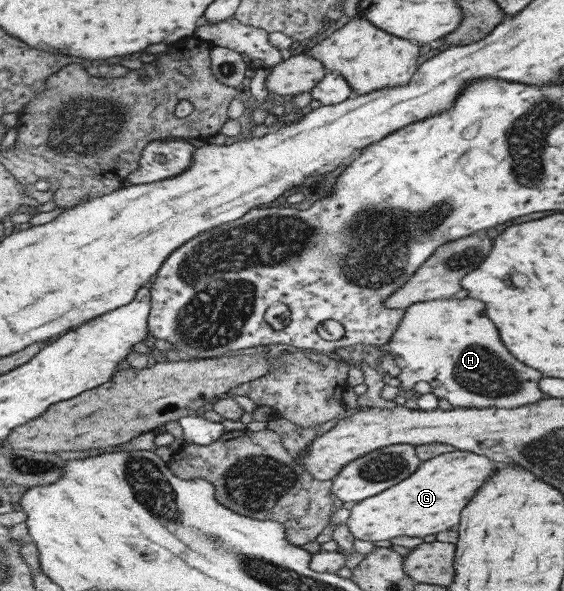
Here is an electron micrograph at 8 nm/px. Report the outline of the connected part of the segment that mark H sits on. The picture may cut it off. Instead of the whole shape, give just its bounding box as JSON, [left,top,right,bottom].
[386,298,547,408]

